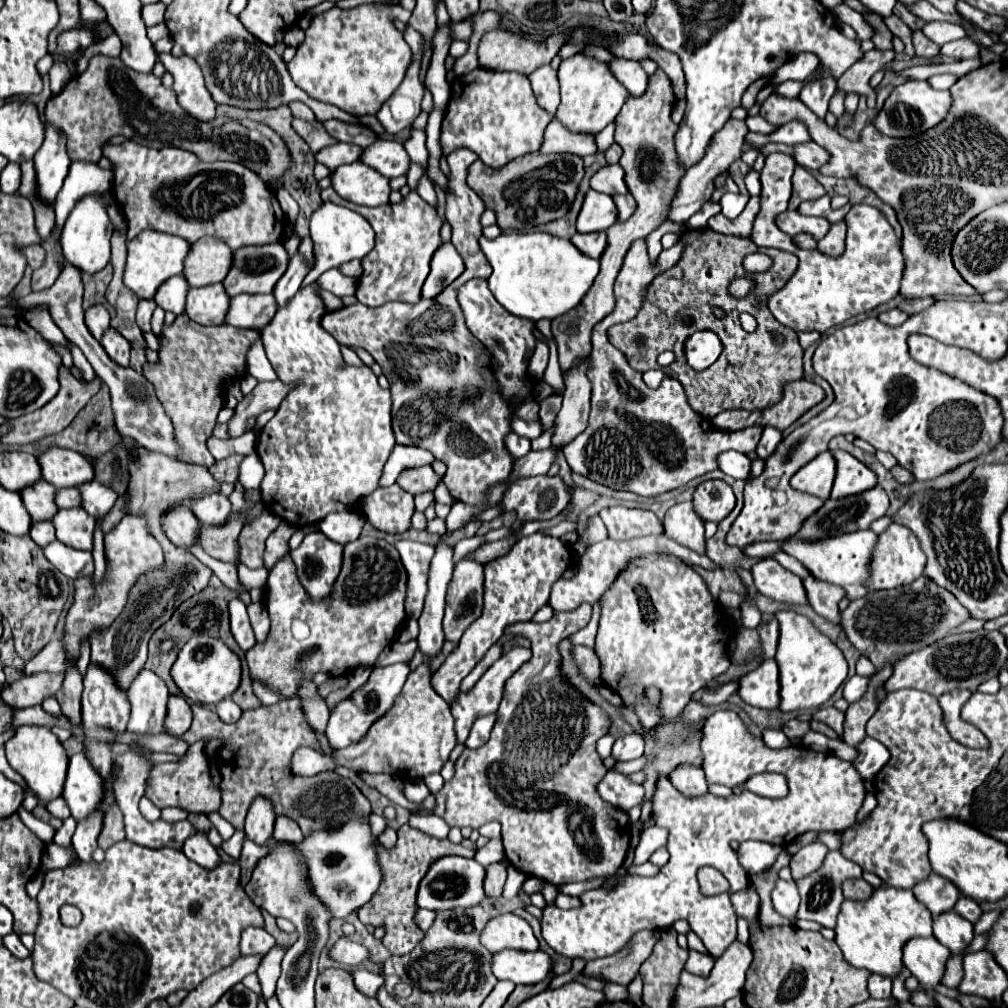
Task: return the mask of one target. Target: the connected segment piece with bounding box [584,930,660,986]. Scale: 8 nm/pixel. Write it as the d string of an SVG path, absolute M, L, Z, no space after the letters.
M658 930L636 932L630 938L630 942L626 944L626 948L622 948L620 952L588 962L584 968L584 974L586 976L600 976L608 982L628 986L636 978L642 962L652 954L652 948L654 948L658 936L660 936Z

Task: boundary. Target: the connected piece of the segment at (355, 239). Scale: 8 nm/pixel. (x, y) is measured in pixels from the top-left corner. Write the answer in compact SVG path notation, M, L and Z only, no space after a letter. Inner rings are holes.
M324 202L310 218L310 236L314 240L314 254L316 254L316 266L303 280L301 288L315 282L322 272L330 268L338 268L344 262L350 262L354 258L364 258L374 248L374 230L368 224L368 220L344 206L336 206L332 202Z

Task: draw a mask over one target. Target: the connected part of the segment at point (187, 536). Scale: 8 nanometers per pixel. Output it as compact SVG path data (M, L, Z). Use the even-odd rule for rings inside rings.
M176 506L168 510L162 518L162 528L166 536L180 548L192 548L198 544L200 522L188 506Z

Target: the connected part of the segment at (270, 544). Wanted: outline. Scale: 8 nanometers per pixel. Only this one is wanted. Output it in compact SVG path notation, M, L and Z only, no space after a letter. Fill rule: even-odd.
M282 522L282 524L270 534L270 538L266 540L266 552L264 552L264 568L266 568L266 570L272 570L274 564L290 552L288 540L290 540L290 536L292 536L294 532L296 532L294 526L290 526L288 522Z

